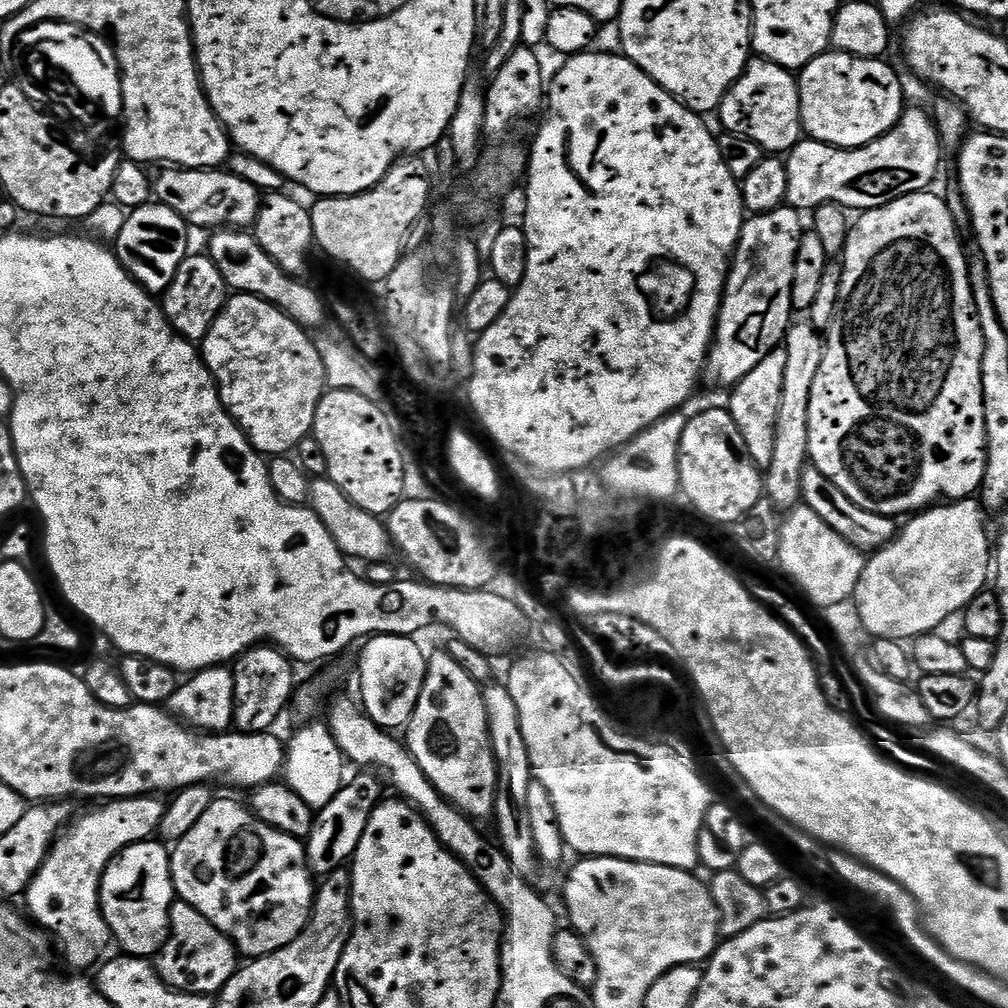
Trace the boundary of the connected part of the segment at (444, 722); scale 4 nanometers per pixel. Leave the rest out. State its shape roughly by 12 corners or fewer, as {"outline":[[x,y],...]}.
{"outline":[[446,650],[428,656],[406,747],[469,818],[493,815],[486,702]]}

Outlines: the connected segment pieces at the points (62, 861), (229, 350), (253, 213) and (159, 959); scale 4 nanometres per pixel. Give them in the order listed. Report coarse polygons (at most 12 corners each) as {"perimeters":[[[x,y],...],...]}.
{"perimeters":[[[156,794],[104,802],[52,841],[26,912],[84,970],[112,931],[100,877],[157,835]],[[236,294],[202,342],[220,401],[275,458],[309,439],[326,370],[281,308]],[[168,166],[157,201],[193,229],[248,230],[262,193],[227,170]],[[177,899],[154,967],[175,992],[215,997],[238,967],[228,936]]]}

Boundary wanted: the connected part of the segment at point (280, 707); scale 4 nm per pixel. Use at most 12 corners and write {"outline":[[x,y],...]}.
{"outline":[[275,646],[234,664],[238,732],[267,732],[294,696],[293,661]]}

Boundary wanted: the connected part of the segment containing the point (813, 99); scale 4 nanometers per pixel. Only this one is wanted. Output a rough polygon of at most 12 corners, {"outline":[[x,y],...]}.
{"outline":[[829,50],[799,69],[803,135],[865,148],[906,101],[886,61]]}

